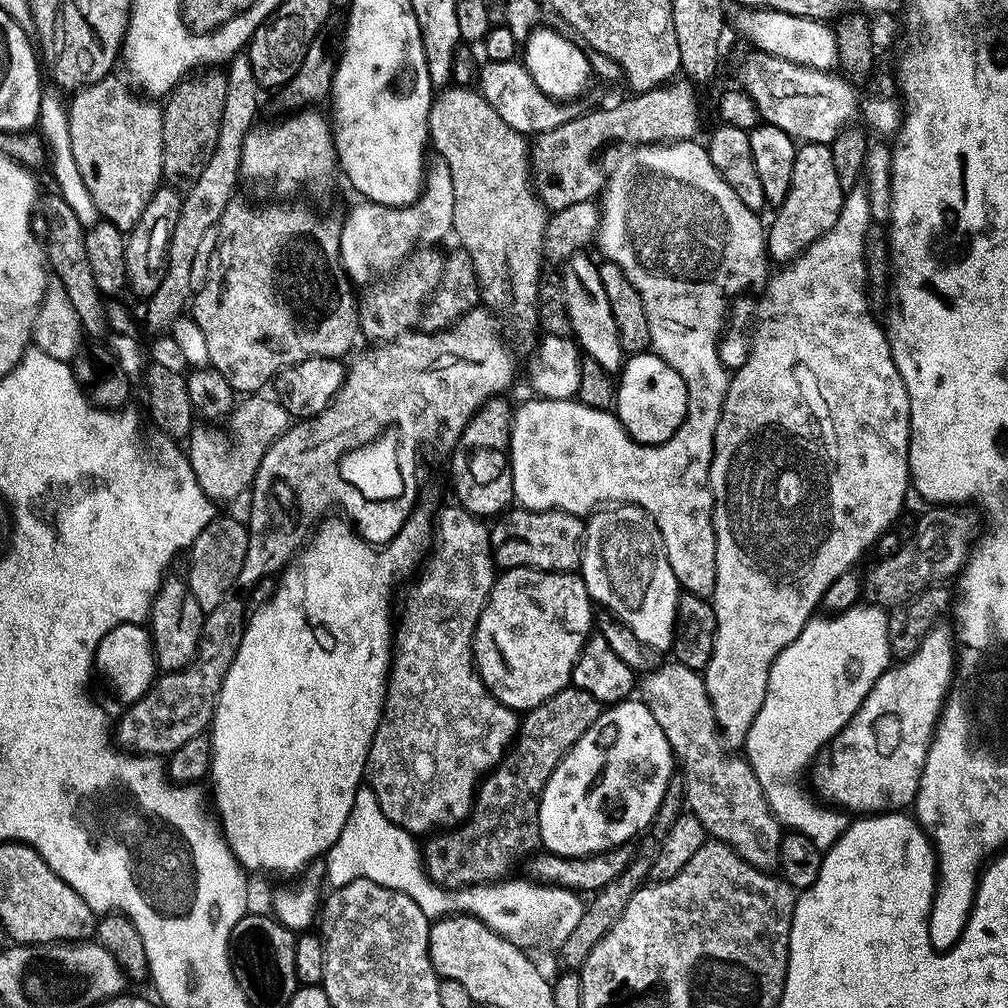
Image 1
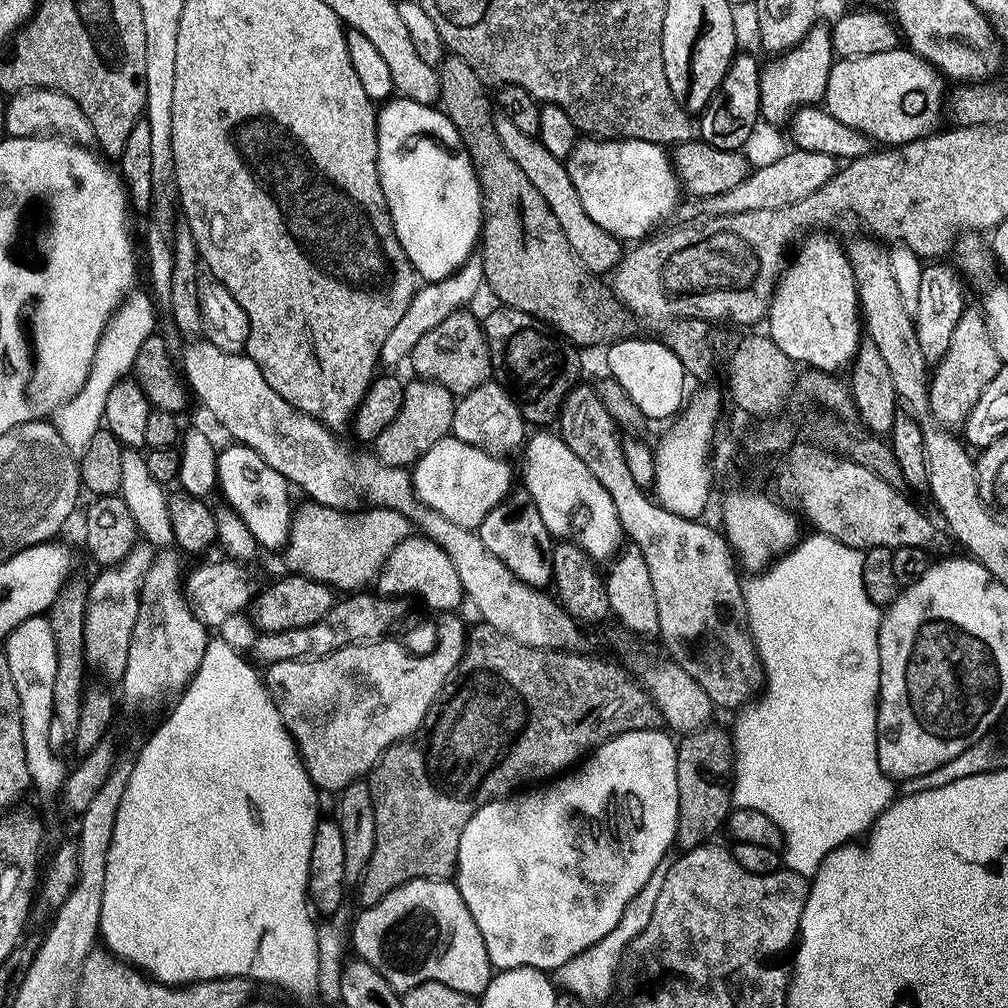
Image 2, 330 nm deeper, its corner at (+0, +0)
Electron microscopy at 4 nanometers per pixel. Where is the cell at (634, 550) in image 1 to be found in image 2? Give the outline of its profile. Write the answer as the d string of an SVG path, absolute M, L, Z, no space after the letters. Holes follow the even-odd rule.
M536 430L533 436L531 433L527 437L523 452L528 465L524 468L523 487L532 504L538 506L538 514L542 514L549 537L577 544L596 562L607 556L615 557L622 548L622 533L618 510L614 510L610 494L606 494L602 482L586 470L586 462L582 462L555 431L548 431L552 430Z

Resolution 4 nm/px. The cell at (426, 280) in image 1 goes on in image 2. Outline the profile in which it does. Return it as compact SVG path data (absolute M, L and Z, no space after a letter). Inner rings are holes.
M409 379L405 383L402 406L394 422L390 422L390 426L386 426L386 430L382 430L374 442L377 461L386 468L407 469L415 465L416 461L424 457L426 450L434 446L434 442L451 433L456 401L457 397L446 390L446 386L435 384L433 380Z

